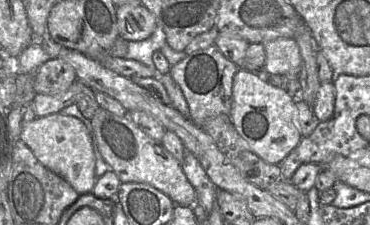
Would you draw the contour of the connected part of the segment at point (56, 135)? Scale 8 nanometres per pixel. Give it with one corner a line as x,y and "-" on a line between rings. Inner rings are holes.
60,112
37,117
27,123
19,136
37,160
46,168
61,176
78,193
91,191
96,183
96,158
85,124
73,116

